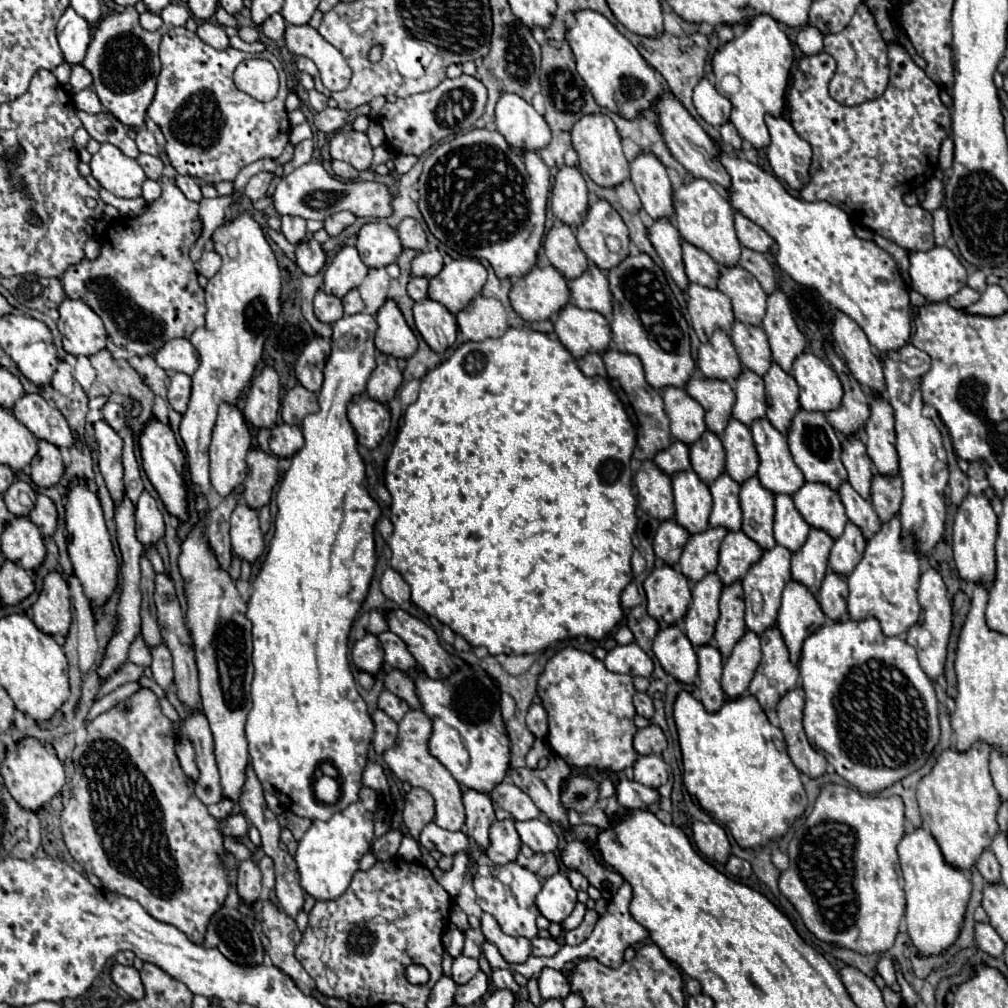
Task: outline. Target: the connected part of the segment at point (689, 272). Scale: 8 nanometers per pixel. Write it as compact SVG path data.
M682 239L682 259L686 267L686 277L690 283L700 283L704 287L716 287L720 265L702 249L690 245Z

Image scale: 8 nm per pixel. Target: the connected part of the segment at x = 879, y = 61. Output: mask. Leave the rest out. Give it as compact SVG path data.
M860 5L850 21L850 25L834 35L824 37L824 51L836 59L836 73L830 81L830 95L838 103L860 105L868 99L880 97L886 90L889 81L887 44L866 5Z

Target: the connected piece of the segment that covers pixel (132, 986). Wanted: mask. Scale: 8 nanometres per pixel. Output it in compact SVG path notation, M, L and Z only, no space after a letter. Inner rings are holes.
M114 963L112 969L110 969L110 977L132 999L144 997L144 987L142 987L142 981L140 981L140 973L134 967L124 967L120 963Z

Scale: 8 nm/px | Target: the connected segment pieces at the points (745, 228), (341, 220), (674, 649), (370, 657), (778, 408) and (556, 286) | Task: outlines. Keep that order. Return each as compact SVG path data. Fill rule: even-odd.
M734 213L734 227L736 227L736 235L740 239L740 243L752 251L764 253L772 247L774 239L756 223L752 223L750 219L746 219L742 213Z
M342 211L342 213L336 213L336 215L332 215L332 217L326 217L326 219L324 219L324 229L328 231L330 237L334 237L334 235L338 235L344 227L352 225L354 221L356 221L356 215L354 215L354 213Z
M666 625L654 639L654 655L666 673L682 683L694 683L698 673L696 651L678 625Z
M368 633L364 635L360 641L354 643L354 649L352 649L352 661L358 669L362 671L368 671L370 675L376 675L382 667L382 647L380 647L380 641L376 635Z
M772 363L764 375L766 383L766 419L780 431L786 433L790 419L800 409L798 385L792 375L788 375L778 363Z
M534 265L510 291L512 309L526 321L544 321L568 303L568 283L552 265Z

